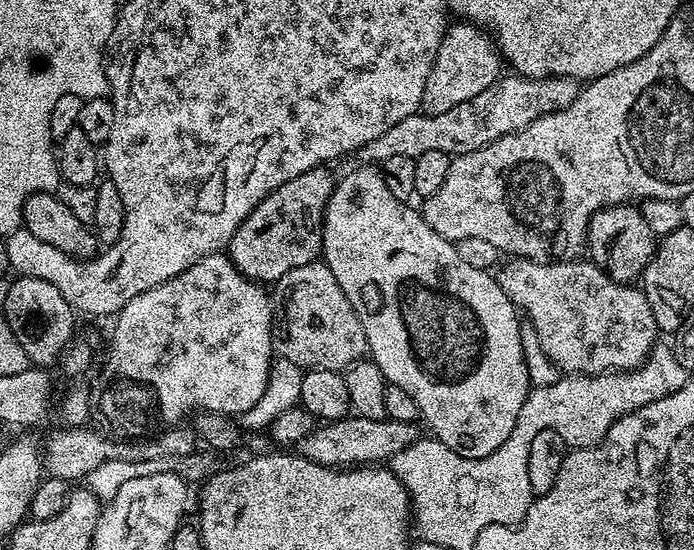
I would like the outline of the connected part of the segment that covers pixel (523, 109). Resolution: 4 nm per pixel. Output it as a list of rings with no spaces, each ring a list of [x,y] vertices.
[[[519,74],[502,76],[488,89],[469,101],[459,103],[452,110],[433,116],[417,114],[402,118],[402,122],[394,122],[386,134],[378,134],[374,142],[358,150],[359,163],[368,166],[398,154],[416,157],[418,154],[426,154],[426,150],[442,150],[451,157],[473,152],[499,137],[525,128],[546,113],[565,108],[577,97],[579,89],[579,83],[566,76],[548,76],[546,79],[530,79]]]

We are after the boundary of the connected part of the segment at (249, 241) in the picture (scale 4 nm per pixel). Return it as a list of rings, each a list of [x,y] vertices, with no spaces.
[[[321,166],[306,170],[306,174],[298,174],[298,178],[290,178],[278,190],[266,194],[258,206],[238,226],[231,240],[226,245],[226,255],[232,261],[233,266],[250,280],[257,282],[275,282],[282,278],[282,274],[290,274],[294,266],[306,266],[310,262],[321,259],[324,247],[324,211],[332,197],[334,176],[328,173],[327,167]]]

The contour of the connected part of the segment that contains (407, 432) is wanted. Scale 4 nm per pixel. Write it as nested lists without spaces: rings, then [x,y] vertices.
[[[350,414],[340,420],[326,422],[313,427],[312,432],[296,445],[297,453],[307,460],[314,461],[315,464],[326,465],[328,467],[351,467],[376,464],[390,460],[399,450],[404,450],[419,439],[420,432],[416,424],[406,422],[394,422],[385,419],[366,419],[355,414]]]

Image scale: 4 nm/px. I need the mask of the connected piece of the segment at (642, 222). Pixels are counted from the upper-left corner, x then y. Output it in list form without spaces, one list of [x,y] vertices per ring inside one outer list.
[[[614,204],[595,212],[588,223],[586,252],[591,263],[603,268],[604,273],[619,284],[632,284],[643,277],[646,266],[658,247],[658,237],[646,226],[646,218],[639,207]]]

